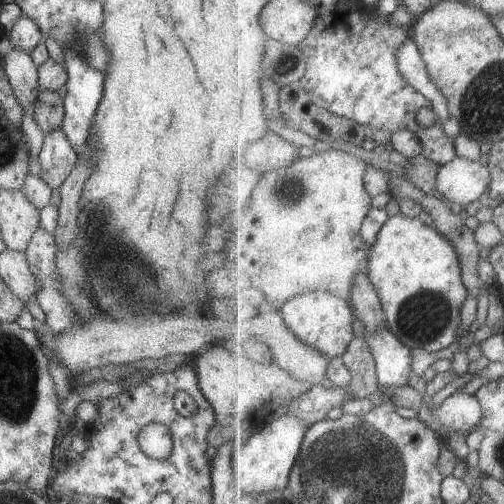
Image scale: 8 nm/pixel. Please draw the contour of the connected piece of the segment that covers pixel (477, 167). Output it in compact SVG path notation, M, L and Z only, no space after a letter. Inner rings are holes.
M459 156L454 162L442 167L437 192L446 202L465 208L476 200L486 201L492 181L490 164L484 166L480 161Z

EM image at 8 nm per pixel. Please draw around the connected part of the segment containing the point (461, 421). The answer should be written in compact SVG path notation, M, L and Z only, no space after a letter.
M461 391L447 398L436 412L440 424L449 427L451 433L458 431L463 435L480 429L484 413L482 403L476 395Z

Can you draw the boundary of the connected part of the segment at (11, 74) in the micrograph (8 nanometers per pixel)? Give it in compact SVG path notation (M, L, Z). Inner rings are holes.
M14 49L2 58L5 73L9 78L12 94L26 114L32 114L39 95L37 66L32 57L23 50Z

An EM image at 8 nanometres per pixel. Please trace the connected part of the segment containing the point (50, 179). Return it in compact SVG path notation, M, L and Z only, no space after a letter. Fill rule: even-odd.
M61 128L45 135L38 154L41 168L39 177L50 187L55 198L66 177L75 168L77 153Z

